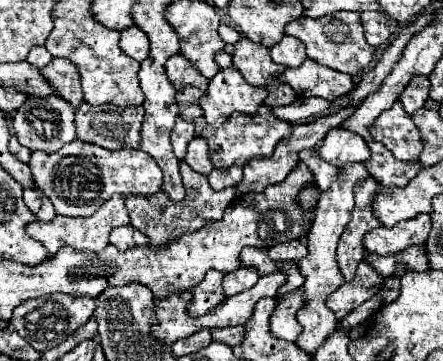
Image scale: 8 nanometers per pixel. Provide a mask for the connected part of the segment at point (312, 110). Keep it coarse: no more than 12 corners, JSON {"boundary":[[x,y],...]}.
{"boundary":[[296,98],[292,104],[274,108],[274,116],[296,124],[330,108],[320,98]]}

